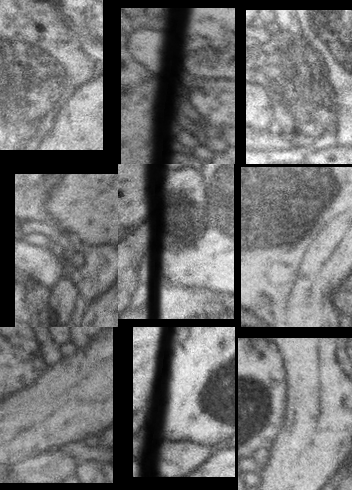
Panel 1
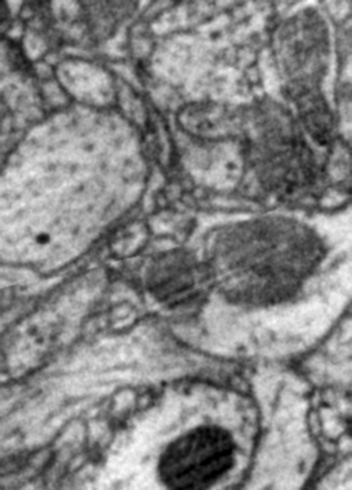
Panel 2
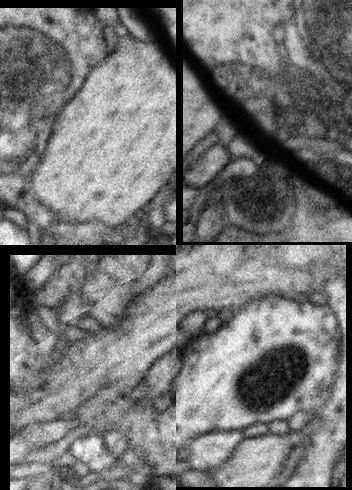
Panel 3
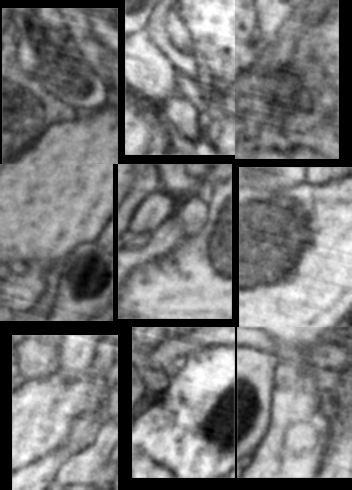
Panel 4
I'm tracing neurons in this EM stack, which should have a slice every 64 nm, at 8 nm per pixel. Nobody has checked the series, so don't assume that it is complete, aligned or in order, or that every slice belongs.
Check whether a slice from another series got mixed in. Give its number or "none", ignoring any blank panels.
none

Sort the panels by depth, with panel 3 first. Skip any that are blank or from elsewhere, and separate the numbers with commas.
3, 2, 1, 4

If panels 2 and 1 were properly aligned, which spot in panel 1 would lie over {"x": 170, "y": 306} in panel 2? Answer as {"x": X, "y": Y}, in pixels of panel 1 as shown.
{"x": 181, "y": 246}

